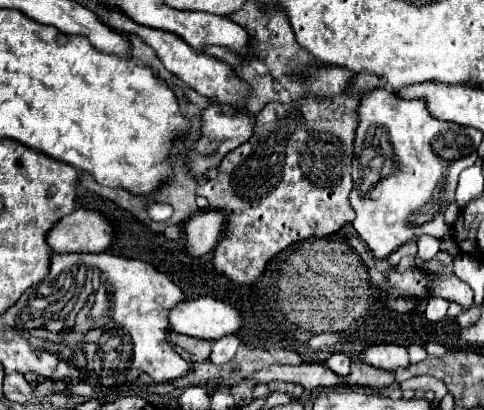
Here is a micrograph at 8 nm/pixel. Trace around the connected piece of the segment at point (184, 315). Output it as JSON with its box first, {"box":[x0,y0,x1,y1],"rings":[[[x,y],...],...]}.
{"box":[169,297,241,339],"rings":[[[213,297],[187,299],[175,305],[169,313],[169,325],[175,333],[197,339],[219,339],[237,333],[241,327],[239,313]]]}

